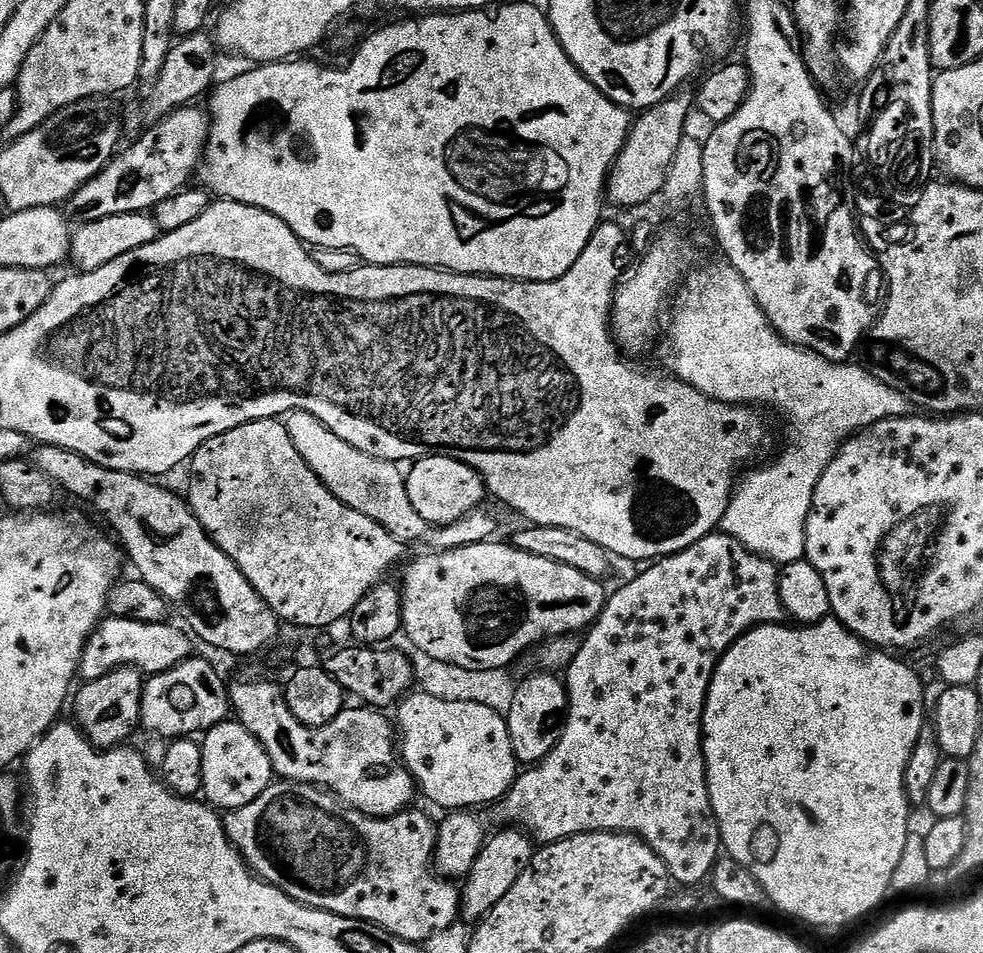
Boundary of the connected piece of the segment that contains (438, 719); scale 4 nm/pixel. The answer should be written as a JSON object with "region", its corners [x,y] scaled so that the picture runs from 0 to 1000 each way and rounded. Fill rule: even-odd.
{"region":[[[423,724],[407,736],[402,747],[401,760],[406,775],[407,772],[411,775],[409,801],[433,838],[440,839],[451,850],[484,850],[487,844],[504,845],[519,830],[527,813],[527,799],[519,779],[517,757],[506,744],[486,737],[451,736]]]}

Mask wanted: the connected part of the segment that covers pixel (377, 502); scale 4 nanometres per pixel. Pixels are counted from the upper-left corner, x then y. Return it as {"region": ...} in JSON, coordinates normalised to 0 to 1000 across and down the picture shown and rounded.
{"region":[[[295,432],[291,438],[291,444],[303,476],[307,476],[307,481],[313,486],[315,493],[319,493],[321,501],[349,529],[372,539],[372,544],[380,544],[380,548],[388,550],[402,567],[406,567],[412,572],[418,573],[422,567],[427,567],[430,562],[432,566],[436,561],[437,551],[431,547],[429,539],[425,539],[425,535],[421,535],[421,531],[417,531],[412,496],[406,495],[403,492],[406,490],[400,484],[386,483],[376,476],[368,476],[368,472],[360,472],[360,468],[348,464],[348,460],[344,460],[344,455],[340,455],[332,446],[323,443],[323,439],[319,439],[314,432]]]}

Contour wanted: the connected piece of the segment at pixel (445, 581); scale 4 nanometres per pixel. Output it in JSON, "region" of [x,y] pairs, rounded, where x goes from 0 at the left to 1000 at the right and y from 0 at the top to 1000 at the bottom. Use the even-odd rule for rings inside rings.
{"region":[[[505,570],[439,577],[436,583],[425,584],[412,598],[409,663],[415,666],[415,676],[420,676],[438,690],[473,700],[474,703],[512,703],[517,696],[518,700],[528,693],[534,680],[542,680],[562,667],[589,664],[605,655],[616,629],[616,620],[610,614],[613,612],[607,605],[560,590],[560,586],[531,581],[531,577],[522,575],[520,570]]]}

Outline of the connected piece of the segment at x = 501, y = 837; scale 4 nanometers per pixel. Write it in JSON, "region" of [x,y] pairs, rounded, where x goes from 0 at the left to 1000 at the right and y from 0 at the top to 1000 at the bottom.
{"region":[[[517,867],[506,877],[497,876],[492,884],[492,891],[486,896],[482,909],[476,914],[470,928],[470,961],[474,966],[487,967],[496,960],[515,938],[519,938],[519,930],[527,925],[531,913],[541,903],[543,897],[543,882],[538,874],[525,867]]]}

